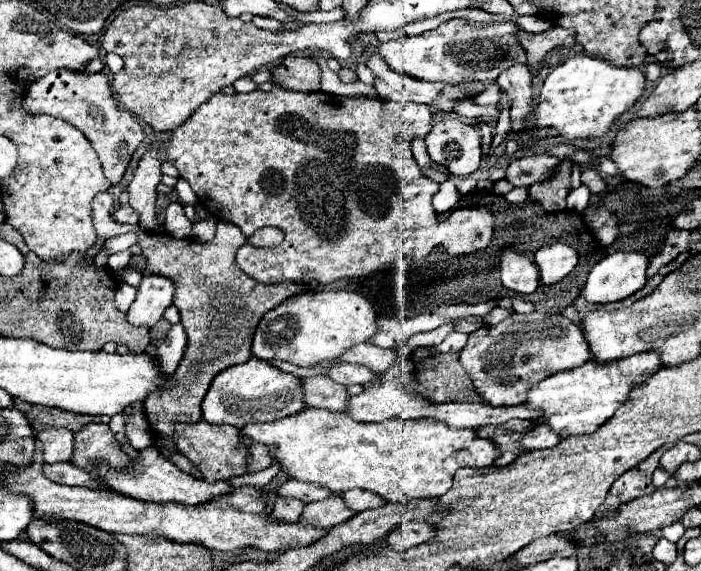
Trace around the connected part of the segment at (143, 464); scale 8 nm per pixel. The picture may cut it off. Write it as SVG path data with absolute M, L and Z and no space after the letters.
M149 446L149 448L141 450L135 458L129 458L127 470L115 470L107 462L101 462L101 460L97 462L97 470L109 488L113 488L115 492L125 494L129 498L137 498L137 500L145 500L145 502L173 502L173 504L185 504L185 506L199 506L199 504L211 502L217 496L231 494L235 490L227 482L209 484L205 480L195 480L193 476L181 472L173 462L165 460L163 454L155 446Z

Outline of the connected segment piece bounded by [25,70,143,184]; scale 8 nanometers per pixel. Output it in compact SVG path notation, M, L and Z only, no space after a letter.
M55 70L43 76L41 80L33 82L25 94L25 108L31 114L51 114L71 122L77 130L85 134L85 138L93 144L95 152L99 154L103 174L111 184L119 184L131 156L143 142L143 126L137 116L129 114L115 98L109 86L109 76L87 74L87 72L69 72L69 70Z

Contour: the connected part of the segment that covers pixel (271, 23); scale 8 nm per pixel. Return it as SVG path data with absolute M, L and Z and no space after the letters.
M255 16L253 18L253 24L257 28L263 28L263 30L273 30L273 32L283 32L285 26L279 22L279 20L273 20L273 18L267 18L267 16Z

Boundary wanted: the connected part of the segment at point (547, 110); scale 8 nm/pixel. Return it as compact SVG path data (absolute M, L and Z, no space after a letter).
M573 54L561 66L557 66L545 80L535 110L535 130L557 128L565 140L575 138L601 138L611 132L617 120L631 110L631 106L643 96L645 74L641 68L621 68L607 60L587 54Z

